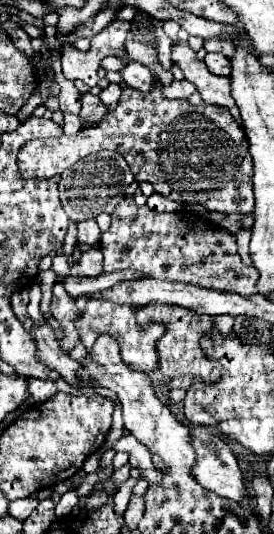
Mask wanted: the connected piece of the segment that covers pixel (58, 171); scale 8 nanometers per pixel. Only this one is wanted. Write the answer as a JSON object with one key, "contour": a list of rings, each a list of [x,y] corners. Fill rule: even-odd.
{"contour":[[[157,86],[153,92],[143,94],[133,88],[125,88],[117,110],[109,112],[97,126],[83,128],[75,136],[59,136],[59,138],[47,138],[47,140],[33,140],[27,142],[19,150],[19,172],[23,178],[53,178],[61,176],[69,166],[73,166],[77,160],[85,158],[87,154],[101,152],[101,150],[113,150],[119,152],[133,170],[133,176],[137,182],[151,182],[157,194],[167,196],[173,202],[179,204],[201,204],[211,212],[241,212],[251,214],[253,212],[253,164],[251,154],[247,146],[247,138],[239,122],[229,114],[229,110],[221,106],[211,104],[189,104],[189,100],[167,100],[161,94],[161,88]]]}

